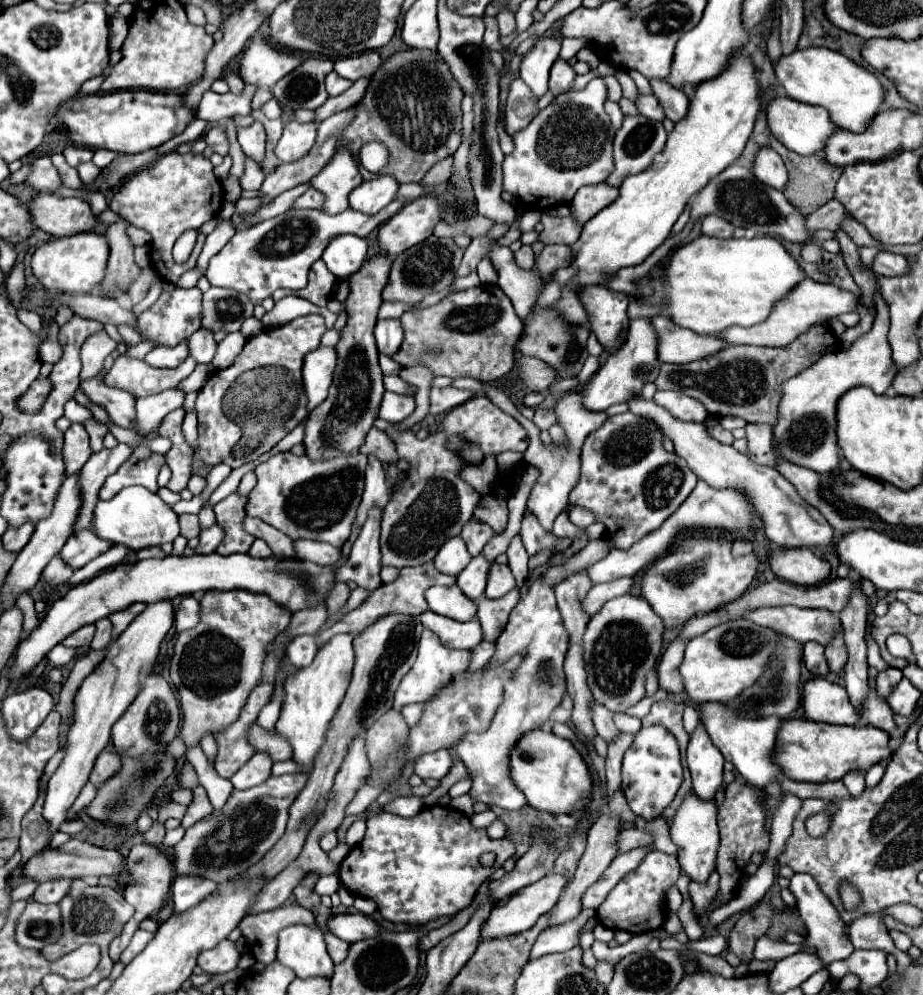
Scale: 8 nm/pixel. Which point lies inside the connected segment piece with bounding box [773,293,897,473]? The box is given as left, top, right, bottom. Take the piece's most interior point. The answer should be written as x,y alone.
805,433

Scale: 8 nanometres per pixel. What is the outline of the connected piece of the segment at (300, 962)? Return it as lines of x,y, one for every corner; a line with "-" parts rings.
289,925
279,933
279,947
277,947
277,959
293,969
297,977
331,977
333,975
333,961
327,953
323,931
317,925

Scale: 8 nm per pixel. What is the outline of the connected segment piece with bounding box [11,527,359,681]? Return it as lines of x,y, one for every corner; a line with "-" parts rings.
353,527
353,533
349,541
345,541
341,551
341,561
337,565
317,565
313,561
305,559
287,559
287,557
265,557
257,559
249,553
235,553
235,555
191,555
191,557
163,557
163,559
145,559
137,563
121,563
113,567
111,571
103,571
91,581
85,581
77,587
73,587
63,599
55,601
49,609
47,617
41,621
41,625
17,645
15,663
11,669
11,681
31,673
35,665
57,645
61,643
69,633
81,629
83,625
95,623
97,619
109,617
115,611
127,609
131,603
143,601
143,603
155,603
163,599
177,599
181,595
191,595
195,591
231,591
231,589
245,589
253,593
263,593
271,597
277,605
289,609
291,613
301,609
315,609
317,605
325,603
325,597
333,589
335,583
335,571
347,561
351,545
357,537
359,529

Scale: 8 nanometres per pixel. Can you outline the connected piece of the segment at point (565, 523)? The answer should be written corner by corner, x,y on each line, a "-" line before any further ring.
561,511
561,513
557,515
551,533
553,533
555,537
567,537
567,539
571,539
573,543
571,543
571,547
569,547
569,553
575,553
575,551
579,551
579,549
583,549
583,547
587,545
587,539
585,539
583,531
569,521
569,515
567,515
567,513
569,513
569,511

